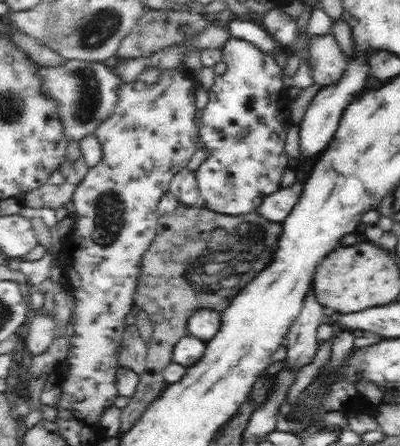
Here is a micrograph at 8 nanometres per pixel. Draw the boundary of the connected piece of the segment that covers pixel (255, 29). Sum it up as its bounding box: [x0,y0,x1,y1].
[226,17,281,56]

